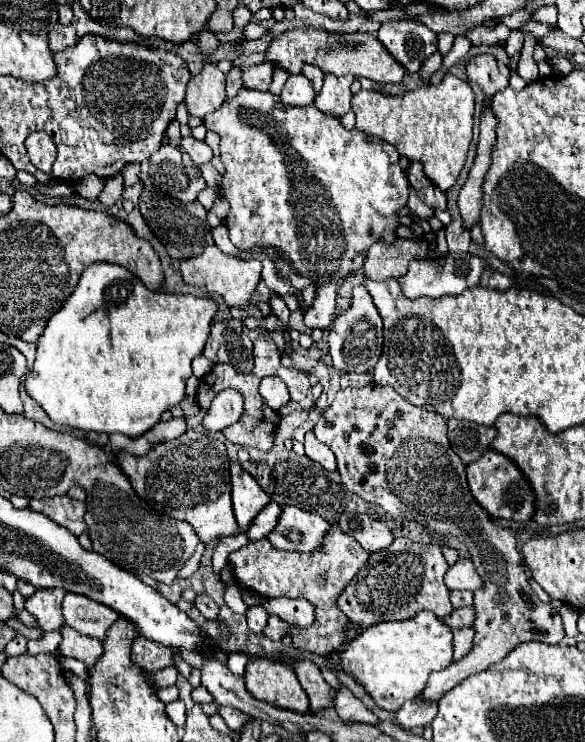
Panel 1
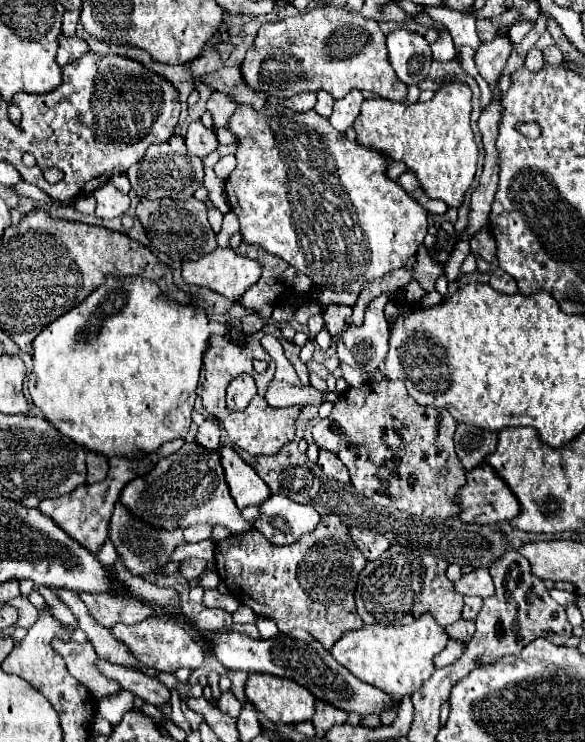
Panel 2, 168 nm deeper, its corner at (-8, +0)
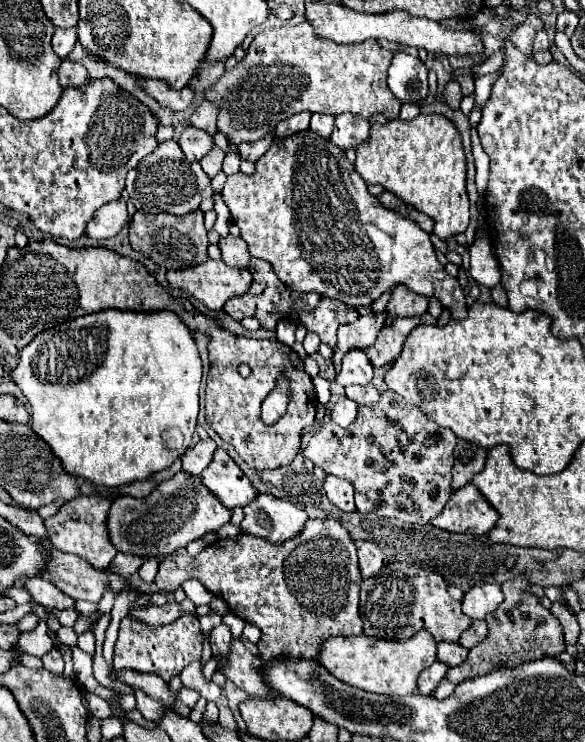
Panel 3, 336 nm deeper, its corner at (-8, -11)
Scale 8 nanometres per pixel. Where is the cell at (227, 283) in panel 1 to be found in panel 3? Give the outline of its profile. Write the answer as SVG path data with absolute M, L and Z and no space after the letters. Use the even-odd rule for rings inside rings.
M206 260L204 264L200 266L194 266L194 268L184 268L184 270L170 270L166 274L168 282L172 288L178 288L178 290L186 290L188 294L192 294L198 302L202 302L206 308L210 310L220 310L224 308L224 304L234 298L234 296L242 296L244 292L248 292L250 284L252 284L252 274L246 270L246 268L232 268L232 266L226 266L222 260L216 262L216 260Z

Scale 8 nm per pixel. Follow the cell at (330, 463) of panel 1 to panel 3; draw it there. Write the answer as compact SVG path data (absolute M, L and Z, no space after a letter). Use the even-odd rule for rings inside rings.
M326 476L324 492L328 500L336 504L340 510L346 510L346 512L354 510L354 488L352 484L348 484L348 480L340 480L338 476Z

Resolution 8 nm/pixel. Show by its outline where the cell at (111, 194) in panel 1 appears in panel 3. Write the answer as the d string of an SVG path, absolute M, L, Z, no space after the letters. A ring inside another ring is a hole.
M124 200L108 202L92 216L92 220L86 226L86 234L90 238L112 238L122 230L126 222L128 222L126 202Z

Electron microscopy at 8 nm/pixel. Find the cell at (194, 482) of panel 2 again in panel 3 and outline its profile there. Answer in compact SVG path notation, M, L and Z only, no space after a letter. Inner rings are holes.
M180 470L170 480L164 480L146 498L120 496L112 502L108 512L110 540L118 552L136 556L164 556L176 552L176 548L198 540L206 532L216 532L228 524L232 512L204 488L200 476L188 476Z

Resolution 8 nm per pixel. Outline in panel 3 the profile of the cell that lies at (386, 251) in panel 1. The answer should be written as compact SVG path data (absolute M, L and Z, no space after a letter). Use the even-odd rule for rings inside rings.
M370 312L366 316L360 316L356 322L342 324L338 328L338 344L336 344L334 358L332 358L336 372L340 372L342 356L348 350L352 350L352 348L368 348L368 346L374 344L382 324L384 324L384 312L380 312L380 314Z

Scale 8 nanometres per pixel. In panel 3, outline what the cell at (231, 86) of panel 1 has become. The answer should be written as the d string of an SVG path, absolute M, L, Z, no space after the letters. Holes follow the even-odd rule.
M214 146L214 148L200 160L200 166L202 166L202 170L212 178L212 176L216 176L216 174L222 170L222 160L224 160L224 150L218 148L218 146Z

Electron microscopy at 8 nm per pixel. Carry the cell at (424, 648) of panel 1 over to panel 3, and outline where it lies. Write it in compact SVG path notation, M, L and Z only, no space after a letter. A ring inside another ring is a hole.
M420 630L412 638L402 642L378 640L366 634L354 638L336 636L322 644L322 654L320 654L322 666L342 682L366 692L376 692L386 696L416 694L416 680L420 672L428 668L428 664L432 664L434 660L436 660L436 640L428 630Z

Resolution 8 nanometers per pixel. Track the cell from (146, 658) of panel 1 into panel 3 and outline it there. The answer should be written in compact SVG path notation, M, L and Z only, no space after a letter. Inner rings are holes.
M184 614L176 622L166 624L162 628L150 628L126 616L121 620L114 646L113 667L132 668L138 672L156 672L164 680L170 680L172 676L180 674L188 664L200 660L200 640L200 622L194 614Z

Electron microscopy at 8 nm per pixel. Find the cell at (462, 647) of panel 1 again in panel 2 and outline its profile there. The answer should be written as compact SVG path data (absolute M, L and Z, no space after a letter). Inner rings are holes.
M448 641L448 645L444 647L444 651L434 657L434 665L436 667L446 667L452 661L456 661L462 653L464 653L464 645L460 645L458 641Z

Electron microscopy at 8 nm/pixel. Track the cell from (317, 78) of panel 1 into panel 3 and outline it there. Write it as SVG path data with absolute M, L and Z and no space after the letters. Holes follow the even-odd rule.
M314 112L314 114L312 114L310 130L314 130L316 134L320 134L322 138L330 138L332 128L334 128L334 116L322 114L322 112Z

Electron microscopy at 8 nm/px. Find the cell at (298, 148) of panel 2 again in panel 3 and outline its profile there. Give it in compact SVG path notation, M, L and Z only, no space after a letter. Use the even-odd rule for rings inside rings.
M312 130L274 140L270 150L256 162L254 174L238 172L228 176L220 194L230 208L234 224L242 230L242 240L248 244L250 254L270 262L278 278L296 292L316 292L348 306L370 306L386 290L406 284L416 294L436 296L444 308L452 310L452 318L466 316L462 286L436 260L428 232L384 208L368 192L366 182L356 174L344 150Z

